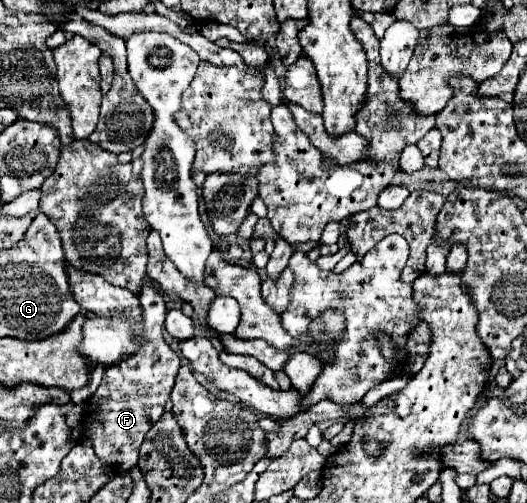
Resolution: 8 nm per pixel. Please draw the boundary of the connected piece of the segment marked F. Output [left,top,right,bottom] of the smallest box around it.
[83,276,181,470]

